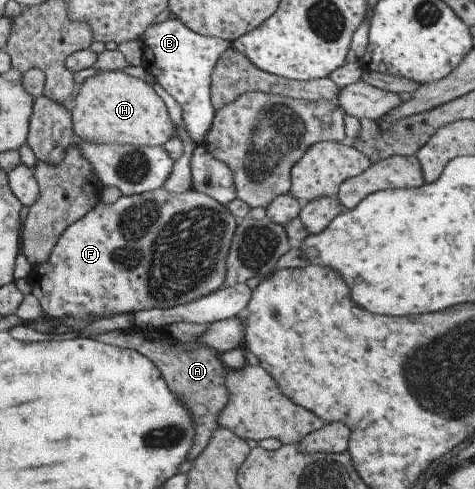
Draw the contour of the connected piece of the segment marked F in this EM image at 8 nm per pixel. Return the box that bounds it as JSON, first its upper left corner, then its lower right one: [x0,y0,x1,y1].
[27,187,236,321]

